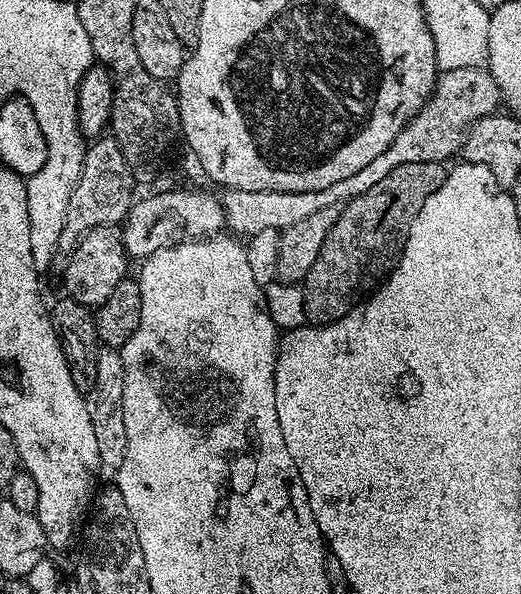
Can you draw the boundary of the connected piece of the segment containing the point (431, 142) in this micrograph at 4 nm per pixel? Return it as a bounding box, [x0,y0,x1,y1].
[220,67,500,237]

